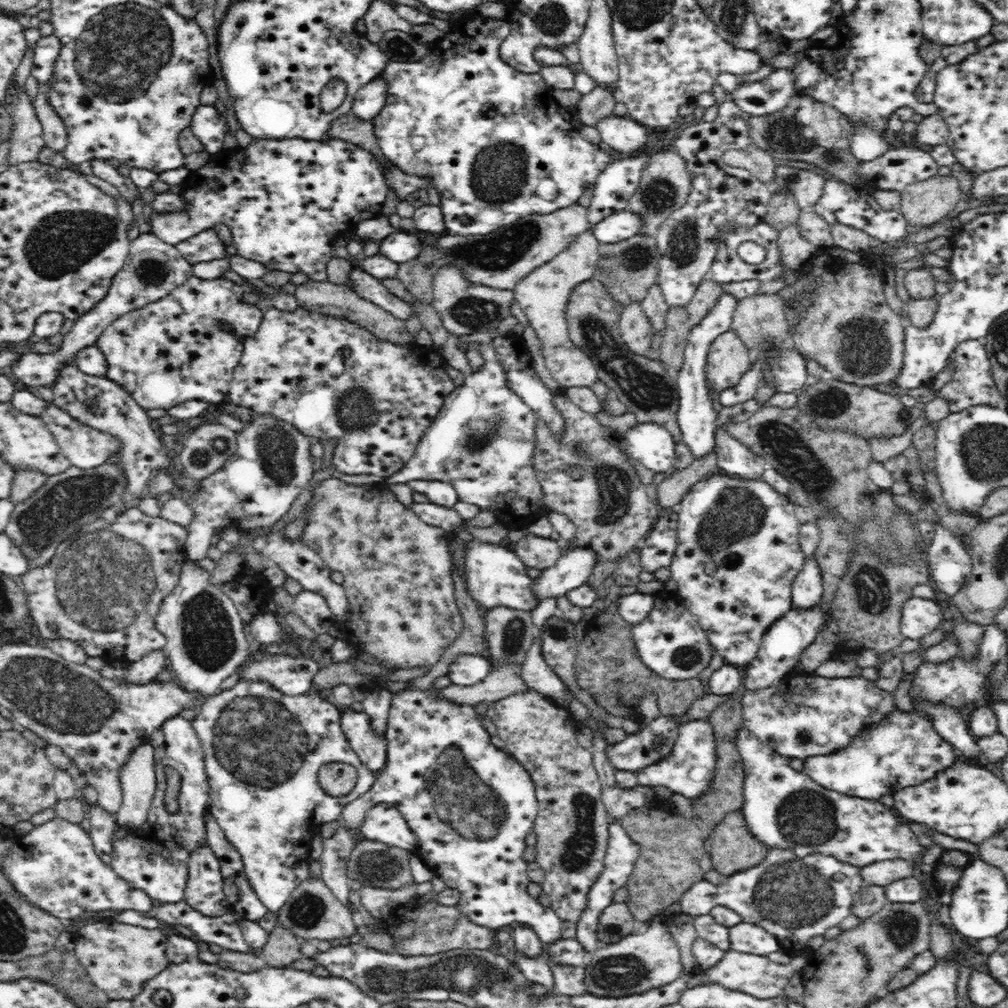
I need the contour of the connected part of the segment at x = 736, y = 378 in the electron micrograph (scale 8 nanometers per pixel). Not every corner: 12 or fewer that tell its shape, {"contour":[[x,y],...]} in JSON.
{"contour":[[736,331],[708,351],[707,380],[718,391],[738,385],[751,353]]}

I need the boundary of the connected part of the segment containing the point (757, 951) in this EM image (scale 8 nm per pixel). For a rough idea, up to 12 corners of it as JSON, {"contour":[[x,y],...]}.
{"contour":[[744,921],[729,928],[729,948],[765,956],[781,950],[778,938]]}

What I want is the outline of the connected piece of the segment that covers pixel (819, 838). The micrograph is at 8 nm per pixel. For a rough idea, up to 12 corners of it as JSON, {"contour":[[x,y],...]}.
{"contour":[[745,727],[741,810],[768,848],[912,860],[894,809],[823,788]]}

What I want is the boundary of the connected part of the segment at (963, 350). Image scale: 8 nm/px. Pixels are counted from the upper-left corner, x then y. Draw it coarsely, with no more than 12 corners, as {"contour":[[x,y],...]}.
{"contour":[[978,339],[958,344],[952,380],[936,391],[957,413],[1006,408]]}

